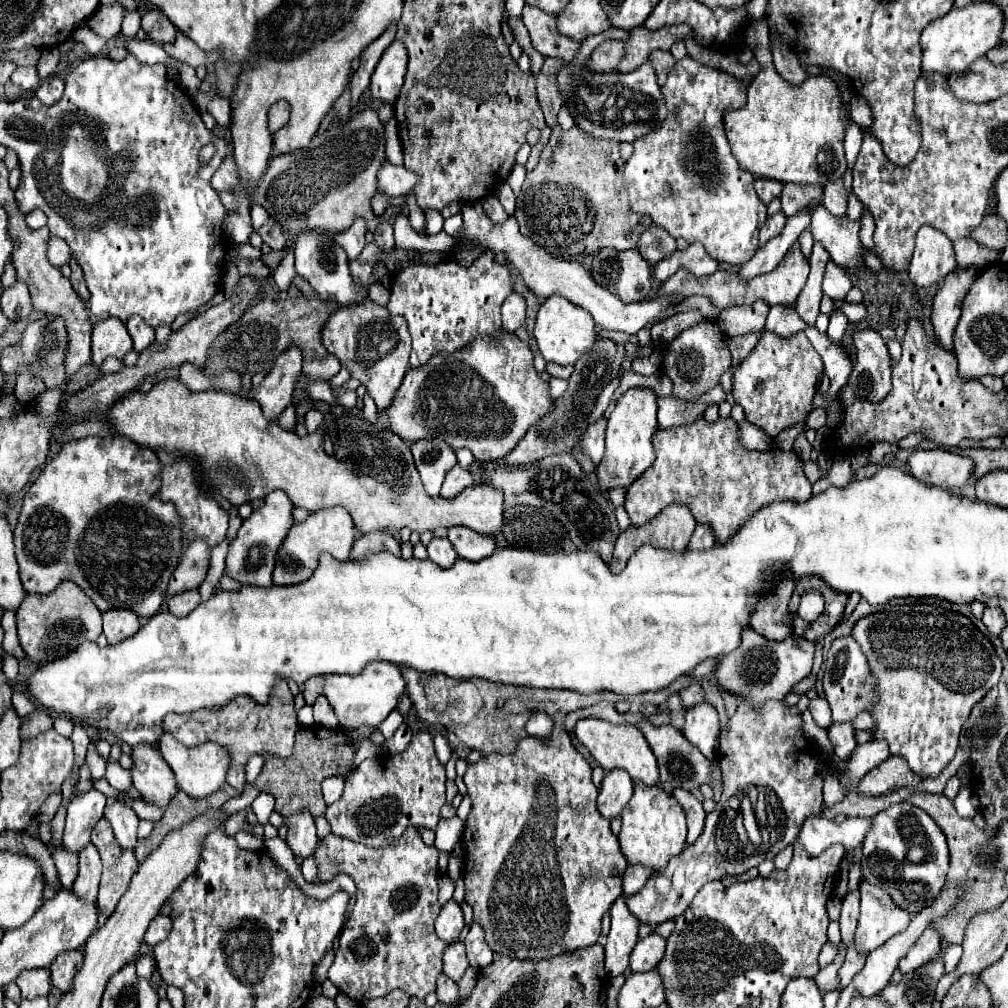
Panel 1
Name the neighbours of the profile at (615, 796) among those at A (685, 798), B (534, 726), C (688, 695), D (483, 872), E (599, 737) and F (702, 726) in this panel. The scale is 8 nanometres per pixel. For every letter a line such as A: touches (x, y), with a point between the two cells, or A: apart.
A: apart
B: apart
C: apart
D: touches (597, 807)
E: touches (622, 769)
F: apart

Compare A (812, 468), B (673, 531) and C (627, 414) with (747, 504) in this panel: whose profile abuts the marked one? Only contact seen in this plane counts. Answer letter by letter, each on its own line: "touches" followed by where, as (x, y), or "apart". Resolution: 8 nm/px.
A: touches (805, 474)
B: touches (665, 507)
C: touches (651, 463)

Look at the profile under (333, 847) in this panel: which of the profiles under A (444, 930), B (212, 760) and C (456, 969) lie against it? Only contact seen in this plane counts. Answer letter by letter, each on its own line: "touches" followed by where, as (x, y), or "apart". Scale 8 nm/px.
A: touches (435, 929)
B: apart
C: touches (442, 958)

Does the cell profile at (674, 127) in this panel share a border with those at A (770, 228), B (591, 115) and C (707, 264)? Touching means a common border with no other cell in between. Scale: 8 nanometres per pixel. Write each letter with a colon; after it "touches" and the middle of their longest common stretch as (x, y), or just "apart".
A: touches (759, 231)
B: touches (662, 122)
C: touches (705, 250)

